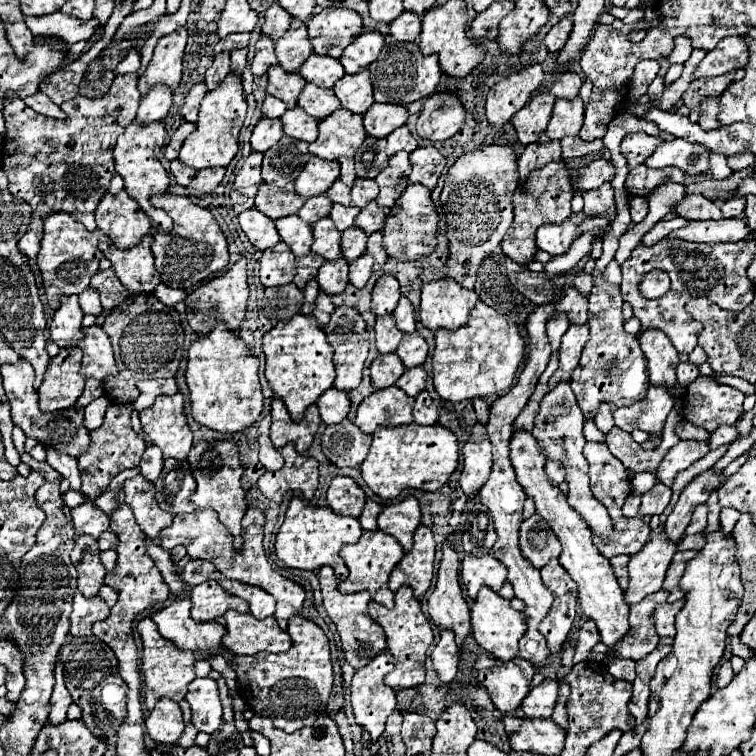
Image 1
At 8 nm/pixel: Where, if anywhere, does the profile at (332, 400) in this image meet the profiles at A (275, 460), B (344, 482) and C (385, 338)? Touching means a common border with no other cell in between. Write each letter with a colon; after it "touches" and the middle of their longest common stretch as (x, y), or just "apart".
A: apart
B: apart
C: apart

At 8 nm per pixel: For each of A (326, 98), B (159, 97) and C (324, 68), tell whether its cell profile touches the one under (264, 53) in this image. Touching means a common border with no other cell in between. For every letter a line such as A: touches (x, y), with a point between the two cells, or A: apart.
A: apart
B: apart
C: apart

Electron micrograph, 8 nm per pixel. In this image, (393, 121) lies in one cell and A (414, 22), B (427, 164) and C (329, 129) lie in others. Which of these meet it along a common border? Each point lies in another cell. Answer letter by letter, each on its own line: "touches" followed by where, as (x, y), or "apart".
A: apart
B: apart
C: touches (363, 125)

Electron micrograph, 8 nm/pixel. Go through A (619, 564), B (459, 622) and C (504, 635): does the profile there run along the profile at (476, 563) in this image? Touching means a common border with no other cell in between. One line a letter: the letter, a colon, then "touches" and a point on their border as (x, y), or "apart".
A: apart
B: touches (459, 570)
C: touches (480, 588)

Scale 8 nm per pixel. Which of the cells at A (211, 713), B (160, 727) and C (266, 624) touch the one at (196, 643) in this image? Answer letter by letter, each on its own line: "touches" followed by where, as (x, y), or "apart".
A: apart
B: apart
C: touches (223, 635)

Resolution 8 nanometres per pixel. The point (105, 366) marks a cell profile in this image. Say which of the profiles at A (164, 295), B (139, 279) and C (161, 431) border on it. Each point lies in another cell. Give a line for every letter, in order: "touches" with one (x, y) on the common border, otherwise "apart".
A: apart
B: apart
C: apart

